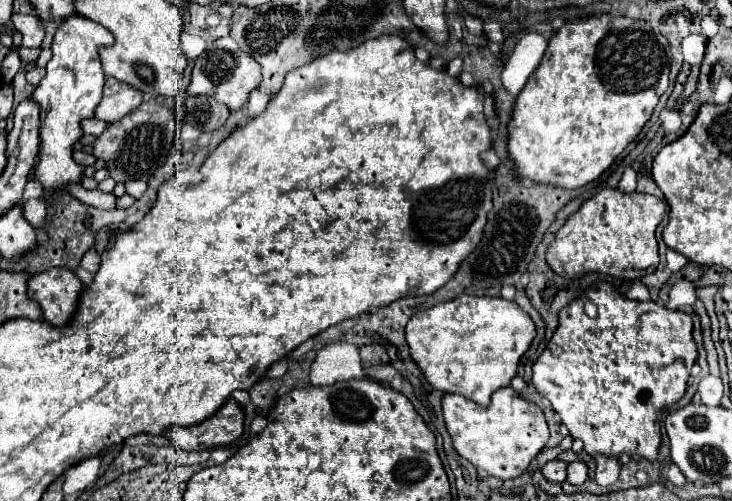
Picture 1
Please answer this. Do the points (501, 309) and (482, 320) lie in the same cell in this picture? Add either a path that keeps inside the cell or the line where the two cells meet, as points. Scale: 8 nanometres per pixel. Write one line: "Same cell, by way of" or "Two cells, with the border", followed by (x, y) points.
Same cell, by way of (494, 321)

